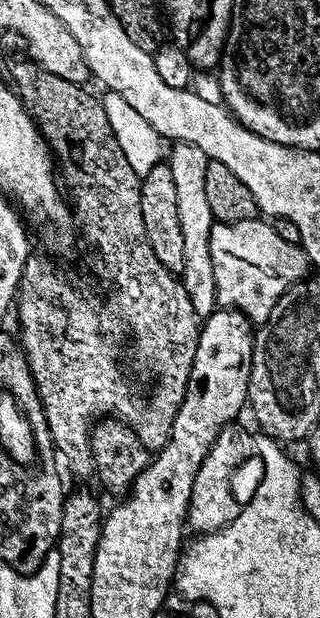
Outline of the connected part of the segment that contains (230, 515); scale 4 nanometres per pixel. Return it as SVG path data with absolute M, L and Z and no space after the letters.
M233 421L227 427L221 429L218 437L212 442L208 450L208 456L202 461L202 465L196 474L196 480L192 486L192 496L188 502L187 526L192 527L196 533L215 533L227 527L239 517L242 504L236 500L232 492L232 474L236 466L254 451L254 435L251 435L244 427L239 427L239 422Z

